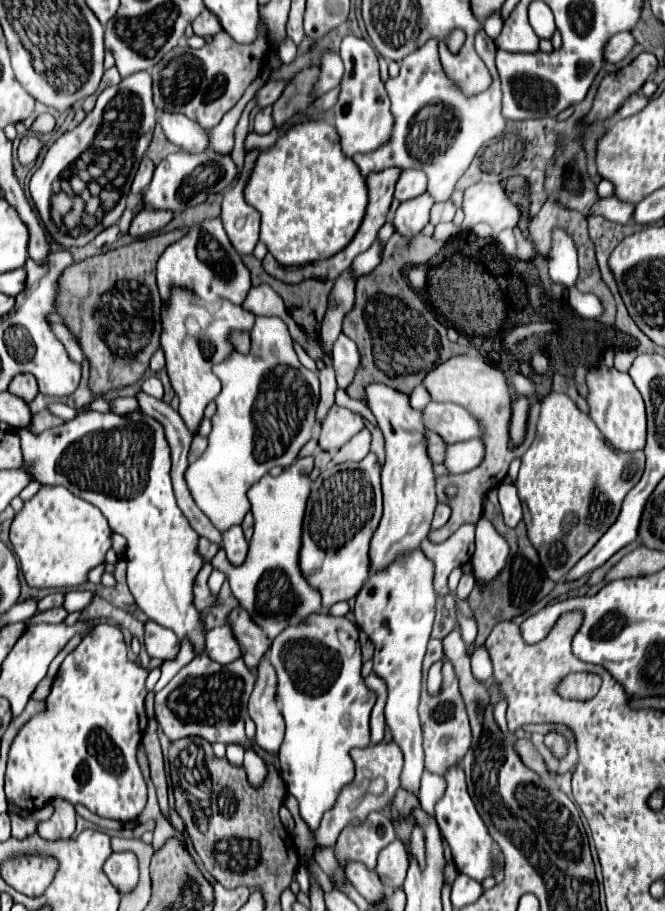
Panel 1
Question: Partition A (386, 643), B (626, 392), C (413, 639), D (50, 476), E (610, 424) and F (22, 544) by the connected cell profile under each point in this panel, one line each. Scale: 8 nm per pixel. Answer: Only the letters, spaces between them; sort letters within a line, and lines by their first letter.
A C
B E
D
F

